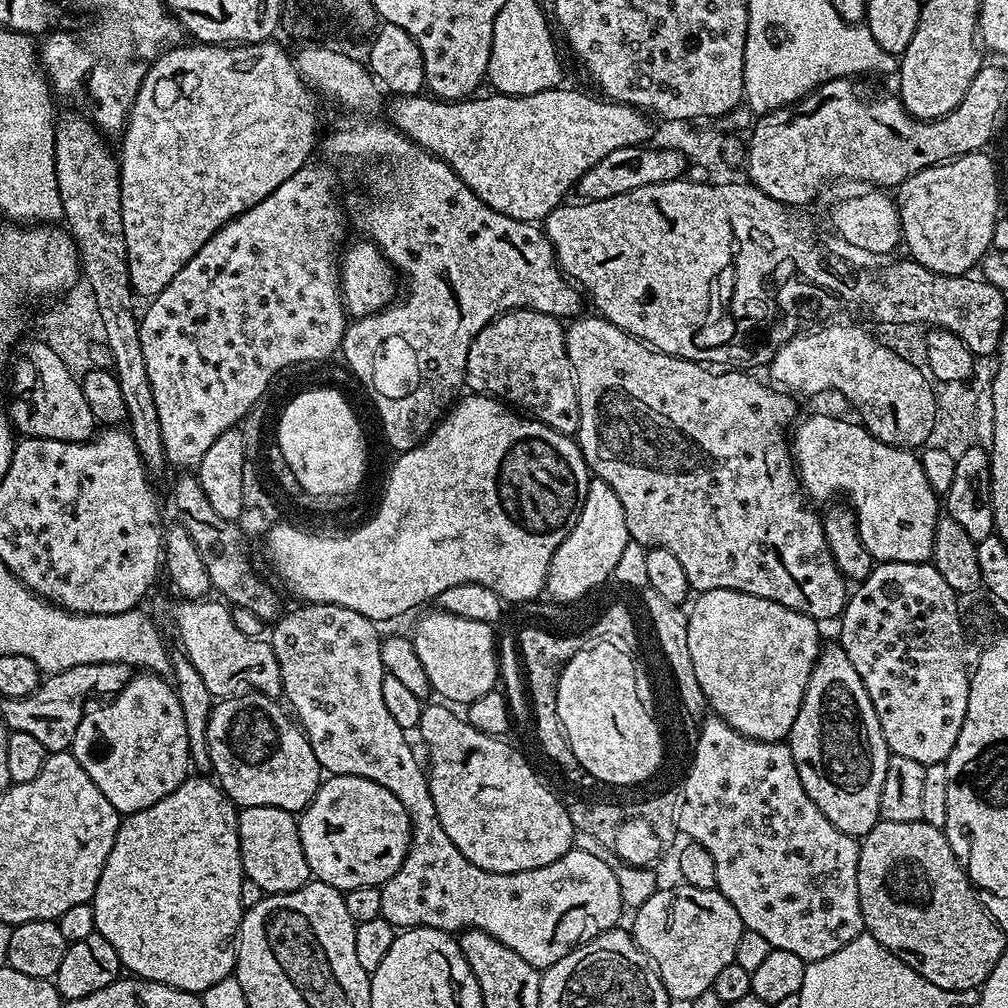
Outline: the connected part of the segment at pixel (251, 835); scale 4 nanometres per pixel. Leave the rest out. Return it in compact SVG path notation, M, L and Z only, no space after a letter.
M250 806L241 809L237 816L238 842L246 879L262 886L265 894L298 890L308 883L312 871L302 850L299 821L293 813L277 807Z

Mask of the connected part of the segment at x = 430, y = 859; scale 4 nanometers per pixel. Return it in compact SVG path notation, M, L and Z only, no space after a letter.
M304 602L296 607L300 608L294 609L293 612L285 611L271 625L270 643L274 654L278 658L283 699L290 705L295 719L300 727L304 729L304 734L314 750L314 758L318 758L320 767L325 773L334 776L357 776L358 778L366 778L370 782L378 782L378 786L386 786L386 790L390 790L390 794L394 794L394 798L398 798L398 802L402 802L402 806L406 806L406 814L412 823L412 841L408 847L406 858L402 862L400 869L380 888L380 893L382 894L380 915L391 922L393 928L397 930L437 928L449 934L459 934L469 928L477 928L486 934L490 934L490 938L498 938L498 942L502 942L502 946L510 946L510 950L514 950L514 954L519 954L520 957L526 958L526 962L530 962L530 966L543 970L550 967L554 962L566 958L566 954L570 954L588 940L593 940L595 936L600 935L602 932L609 932L611 928L615 928L621 923L620 915L626 912L626 905L618 886L617 869L615 867L611 868L602 857L595 856L594 853L587 852L584 848L573 847L566 854L562 854L562 858L550 862L550 866L538 866L534 870L522 870L521 872L487 872L482 870L482 866L474 866L474 862L470 862L462 855L458 850L458 846L454 846L454 842L450 842L450 834L446 834L446 830L442 830L442 822L438 822L438 810L434 810L434 798L430 794L428 773L425 765L421 761L419 764L416 761L415 754L412 753L412 744L408 741L409 733L402 726L398 726L398 722L394 722L394 717L386 710L386 702L382 702L382 678L386 673L382 662L382 650L380 649L382 632L376 629L379 627L370 618L358 614L358 610L350 610L346 606Z

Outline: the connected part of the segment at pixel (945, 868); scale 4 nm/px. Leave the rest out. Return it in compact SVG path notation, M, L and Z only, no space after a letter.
M881 819L859 841L859 846L858 902L864 919L864 932L874 937L882 946L886 946L886 950L890 950L890 954L902 958L902 962L906 962L906 966L910 966L910 970L922 974L922 978L926 978L926 982L934 982L934 986L938 986L942 990L959 994L959 992L968 992L971 988L976 990L983 986L990 974L990 970L994 970L998 958L1002 958L1002 954L1006 951L1006 944L1004 944L1006 933L992 919L992 913L988 911L985 901L983 899L980 901L976 897L978 895L977 889L972 881L969 880L961 857L960 860L956 857L959 855L957 849L953 848L951 839L941 829L930 826L921 819L914 822L890 822L889 820Z

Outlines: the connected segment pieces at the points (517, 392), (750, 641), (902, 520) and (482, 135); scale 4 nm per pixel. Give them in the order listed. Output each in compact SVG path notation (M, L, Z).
M514 308L511 312L504 312L490 321L470 346L464 371L467 387L473 393L490 396L501 402L507 401L521 413L527 414L531 419L540 420L546 426L561 432L563 436L575 437L580 430L580 407L576 393L576 375L572 372L572 363L564 341L565 331L565 325L557 317L529 308Z
M719 588L699 593L695 598L696 601L691 601L692 610L687 613L690 655L707 707L752 740L787 741L822 647L821 625L806 614L745 592Z
M813 414L813 415L814 416L806 417L804 421L802 421L803 419L801 419L799 423L795 425L795 428L797 427L796 433L794 434L791 433L791 436L790 436L790 447L792 450L792 459L796 465L796 470L800 477L800 483L803 484L805 493L807 493L807 495L811 497L813 501L828 500L828 499L829 499L828 501L831 501L833 498L836 498L836 497L831 498L831 496L836 496L839 494L839 492L845 492L845 494L848 495L848 500L849 500L849 501L847 500L847 503L850 505L852 511L855 512L857 522L860 523L860 537L862 538L862 542L866 546L866 550L868 551L868 553L872 555L873 561L883 562L883 561L889 560L890 562L914 562L915 564L923 564L925 562L931 561L932 547L934 546L934 534L936 533L936 521L939 520L942 515L942 504L941 504L941 501L940 501L940 504L938 501L936 501L936 500L939 500L938 493L936 493L935 490L933 490L932 487L930 486L930 482L926 478L926 472L922 470L922 466L920 465L919 455L917 455L915 451L912 451L906 448L895 448L893 444L887 444L886 442L882 442L881 440L879 440L876 436L871 436L871 434L869 434L868 432L868 429L865 428L864 425L859 422L853 422L853 424L851 424L851 422L848 420L839 420L838 417L834 416L836 414Z
M561 86L525 97L491 95L455 102L438 100L428 94L396 96L388 108L392 115L390 123L424 151L445 160L486 206L515 220L543 221L565 203L567 196L564 195L573 191L577 181L611 151L644 146L651 141L648 139L652 136L654 120L649 113L628 104L605 102L599 95L587 96L576 88Z

